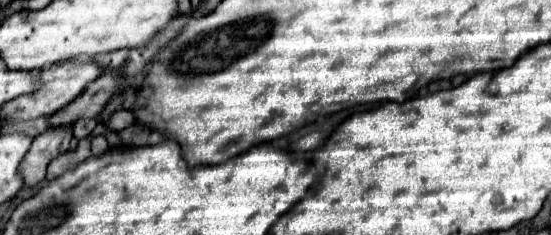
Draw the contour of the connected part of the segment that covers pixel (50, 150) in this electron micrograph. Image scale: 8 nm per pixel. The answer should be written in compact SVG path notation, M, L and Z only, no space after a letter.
M67 124L67 126L51 126L33 140L29 154L21 162L21 176L25 180L25 186L35 186L45 178L47 164L59 154L65 154L69 150L71 138L73 124Z

